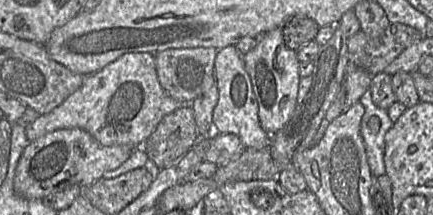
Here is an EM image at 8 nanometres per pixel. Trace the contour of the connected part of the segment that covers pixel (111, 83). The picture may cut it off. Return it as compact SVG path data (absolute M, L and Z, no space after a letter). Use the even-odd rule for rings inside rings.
M147 52L123 54L96 73L85 76L81 87L51 112L40 115L25 126L27 139L32 142L59 129L79 128L89 133L102 146L122 145L132 150L141 147L164 116L183 104L171 98L161 87L156 73L155 55Z

